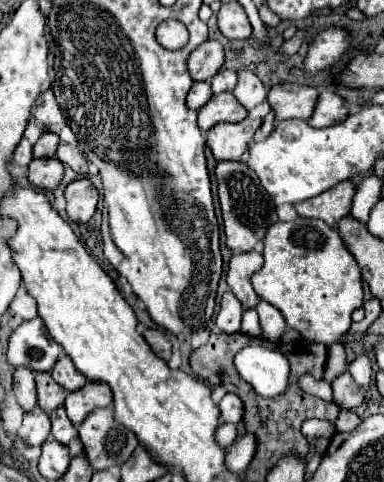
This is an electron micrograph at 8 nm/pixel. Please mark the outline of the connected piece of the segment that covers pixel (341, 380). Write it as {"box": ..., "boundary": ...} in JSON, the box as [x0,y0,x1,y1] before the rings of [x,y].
{"box":[332,371,366,409],"boundary":[[[344,371],[342,375],[338,375],[332,381],[332,389],[334,389],[334,401],[338,401],[344,409],[358,407],[366,397],[366,391],[356,385],[350,371]]]}

